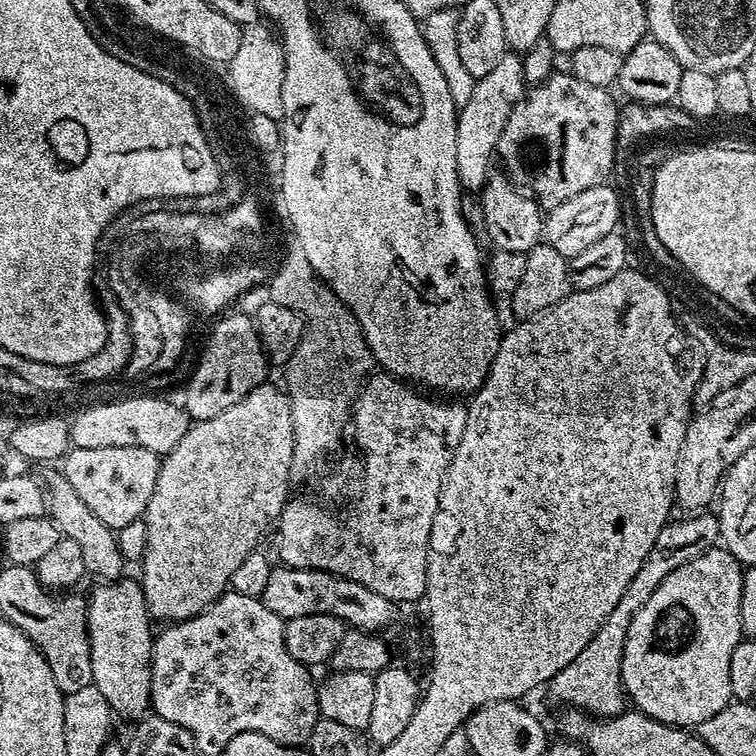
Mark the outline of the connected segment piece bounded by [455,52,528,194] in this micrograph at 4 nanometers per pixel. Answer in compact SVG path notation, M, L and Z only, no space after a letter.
M506 52L489 74L473 83L468 100L457 113L455 145L460 187L463 191L479 193L490 174L490 162L496 154L502 130L513 112L514 106L526 94L528 85L522 74L523 57L519 53Z

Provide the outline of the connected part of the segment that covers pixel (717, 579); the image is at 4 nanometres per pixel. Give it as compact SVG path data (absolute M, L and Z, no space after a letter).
M717 546L708 552L703 552L698 558L686 562L686 566L678 566L674 574L666 574L662 581L662 586L650 594L646 606L634 614L630 622L630 630L626 630L626 646L622 650L622 674L620 680L624 684L624 691L627 699L634 703L635 711L642 713L643 716L654 718L663 724L669 724L675 728L685 730L695 729L697 724L706 722L706 718L714 718L718 710L722 710L727 704L733 703L732 691L730 690L730 657L734 655L734 646L738 646L742 639L742 614L738 614L738 609L742 603L742 578L744 568L739 560L736 560L728 553L727 548Z

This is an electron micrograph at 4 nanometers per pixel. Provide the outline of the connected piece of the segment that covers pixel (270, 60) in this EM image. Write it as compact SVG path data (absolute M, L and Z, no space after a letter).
M264 22L247 24L241 29L238 51L228 63L230 70L231 93L243 106L253 106L255 113L274 118L277 122L284 119L282 106L282 86L285 84L285 56L283 43L275 31Z

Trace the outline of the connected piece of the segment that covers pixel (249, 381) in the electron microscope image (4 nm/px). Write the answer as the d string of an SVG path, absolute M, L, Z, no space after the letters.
M229 311L221 315L212 325L212 333L208 336L208 349L199 353L199 360L191 376L183 385L184 400L182 407L193 421L214 418L214 414L222 414L226 406L234 406L234 402L242 402L250 390L265 383L269 379L270 361L268 353L260 344L260 336L256 333L256 322L251 315L244 312Z

